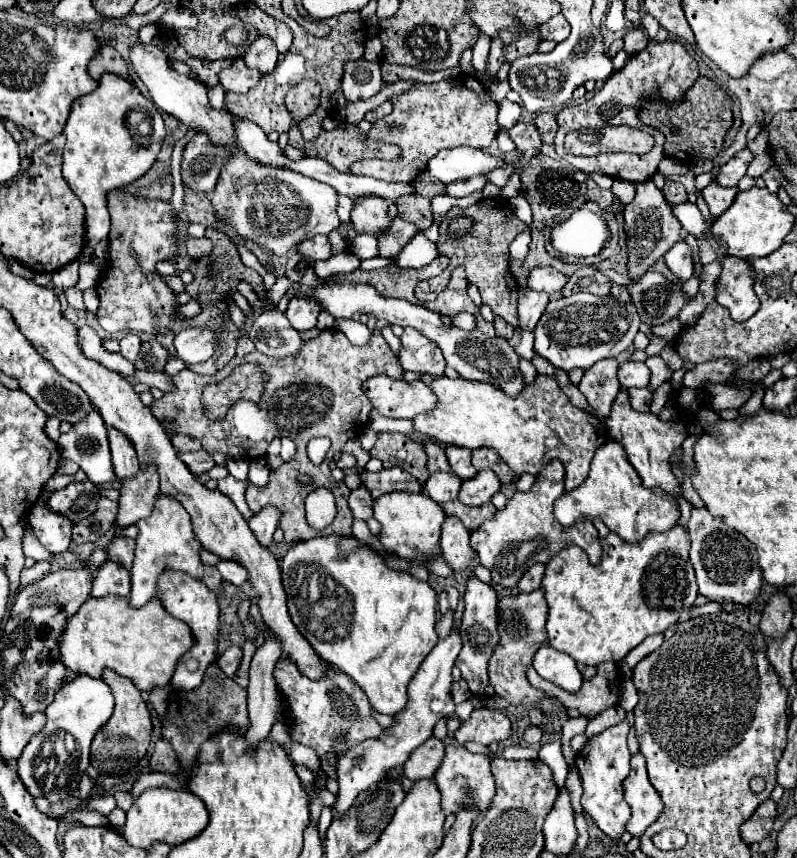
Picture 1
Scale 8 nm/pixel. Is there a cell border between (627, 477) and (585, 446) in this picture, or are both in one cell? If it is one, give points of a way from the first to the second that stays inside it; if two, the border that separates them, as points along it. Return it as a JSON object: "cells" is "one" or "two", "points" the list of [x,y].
{"cells":"two","points":[[565,492],[574,491],[574,489],[580,487],[581,482],[586,480],[596,451],[608,439]]}

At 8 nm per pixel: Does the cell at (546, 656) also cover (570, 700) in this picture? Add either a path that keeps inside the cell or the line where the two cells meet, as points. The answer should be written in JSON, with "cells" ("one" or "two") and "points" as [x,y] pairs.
{"cells":"two","points":[[532,664],[542,679],[557,685],[568,693],[577,693],[581,689],[583,681]]}

